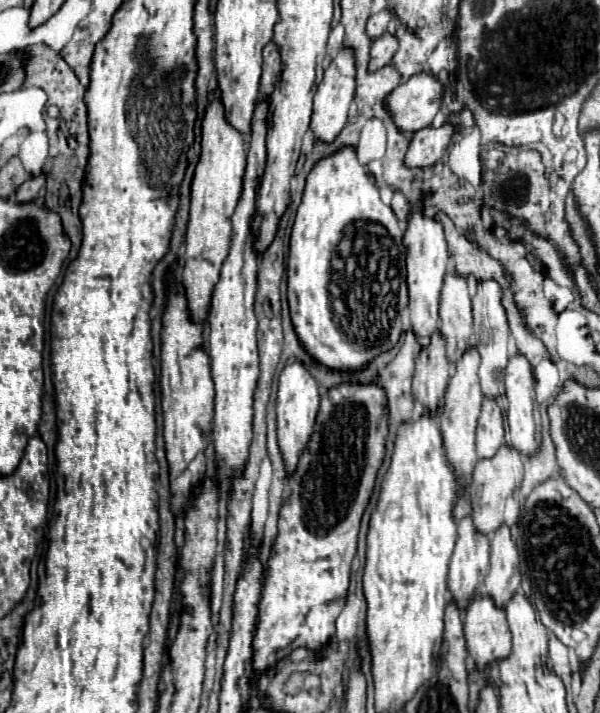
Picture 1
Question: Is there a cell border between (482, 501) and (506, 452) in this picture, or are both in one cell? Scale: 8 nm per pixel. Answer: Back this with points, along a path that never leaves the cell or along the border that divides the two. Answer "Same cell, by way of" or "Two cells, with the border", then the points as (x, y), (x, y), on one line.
Same cell, by way of (505, 478)

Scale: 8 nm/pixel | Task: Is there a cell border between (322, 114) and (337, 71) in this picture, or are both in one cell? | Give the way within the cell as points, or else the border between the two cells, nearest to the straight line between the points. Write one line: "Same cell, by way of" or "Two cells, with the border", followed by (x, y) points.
Same cell, by way of (325, 93)

